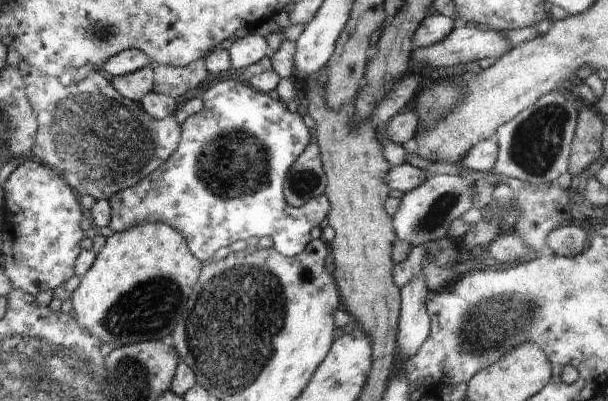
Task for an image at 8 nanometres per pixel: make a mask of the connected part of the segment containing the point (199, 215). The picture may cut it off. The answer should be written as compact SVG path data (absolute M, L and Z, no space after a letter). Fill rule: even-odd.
M226 80L216 82L211 88L205 90L200 97L203 100L203 110L199 113L189 115L185 122L180 125L181 134L177 150L161 165L155 169L151 174L142 178L137 184L127 187L118 193L115 193L108 201L112 208L112 217L108 224L114 233L122 233L129 230L132 226L142 225L146 222L165 223L172 226L179 234L183 235L186 240L188 249L193 253L196 259L200 262L209 260L219 248L231 246L237 240L247 240L253 237L267 236L273 240L273 248L284 254L286 257L293 258L301 254L306 246L312 241L311 230L315 226L323 227L327 221L329 214L330 202L325 194L312 198L307 201L302 207L293 208L284 197L284 178L286 172L293 166L293 162L299 158L299 155L305 150L305 147L311 142L311 130L303 123L302 116L299 113L293 113L287 109L286 105L280 100L271 98L269 93L262 93L255 90L253 87L245 82L238 82L235 80Z

